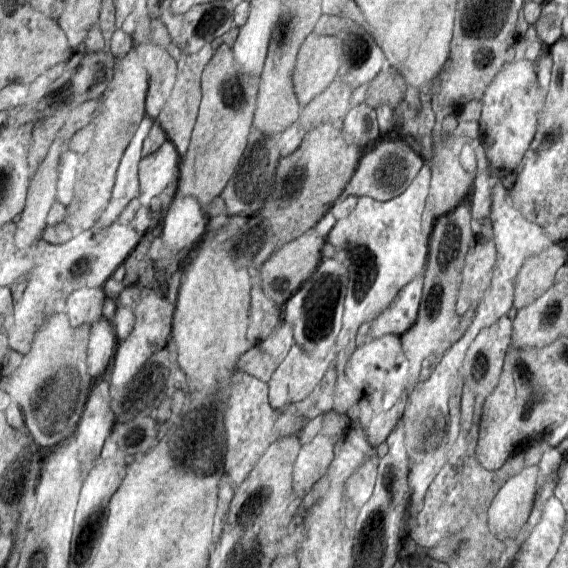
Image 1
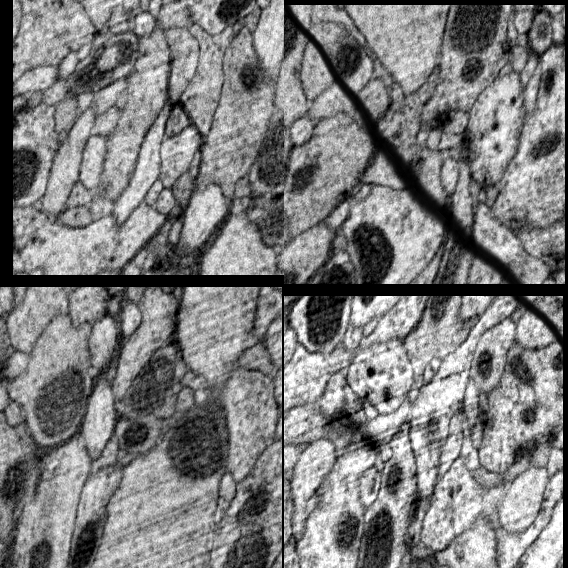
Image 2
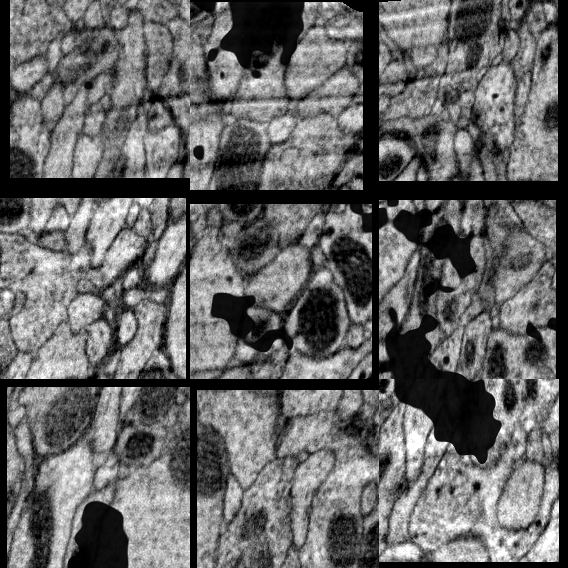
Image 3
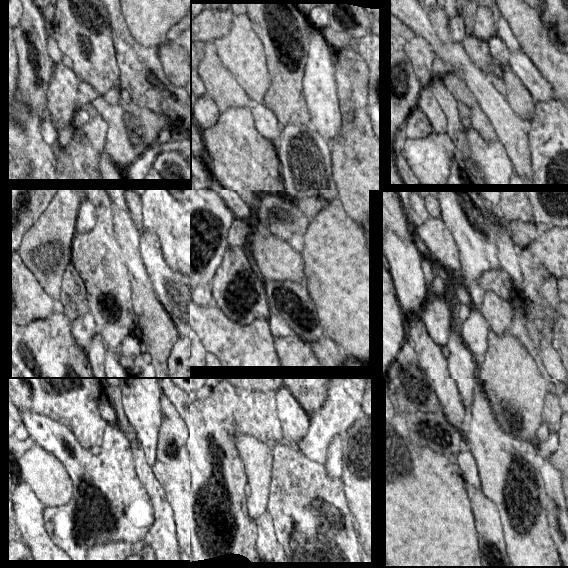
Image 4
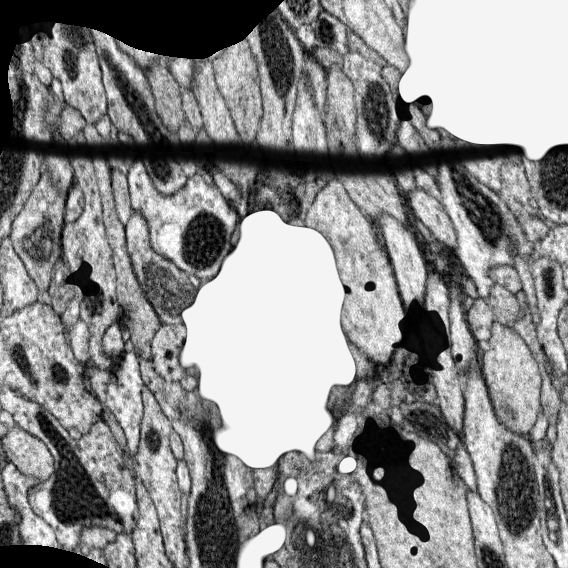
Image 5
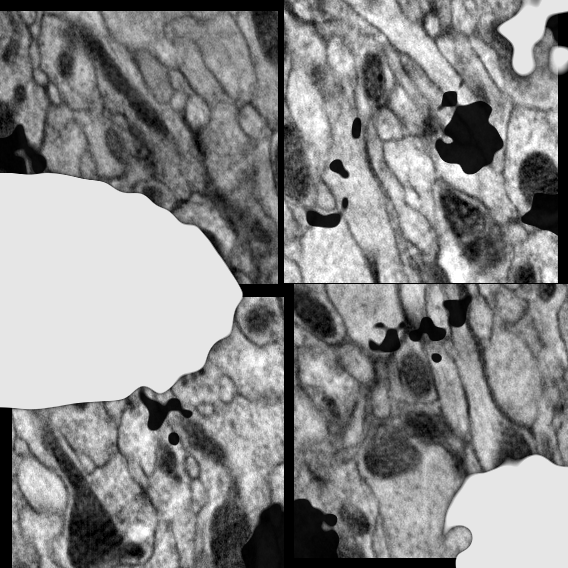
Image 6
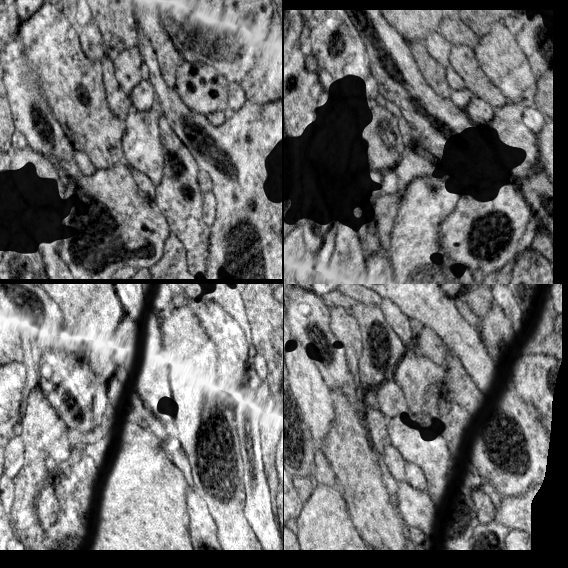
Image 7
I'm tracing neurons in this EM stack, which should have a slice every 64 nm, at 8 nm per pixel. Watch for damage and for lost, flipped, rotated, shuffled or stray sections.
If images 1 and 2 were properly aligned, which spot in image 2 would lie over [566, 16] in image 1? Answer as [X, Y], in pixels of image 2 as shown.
[556, 26]

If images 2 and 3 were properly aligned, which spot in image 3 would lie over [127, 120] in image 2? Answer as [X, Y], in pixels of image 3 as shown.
[109, 120]

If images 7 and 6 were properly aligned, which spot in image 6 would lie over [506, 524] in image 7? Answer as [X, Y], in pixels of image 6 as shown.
[540, 254]

